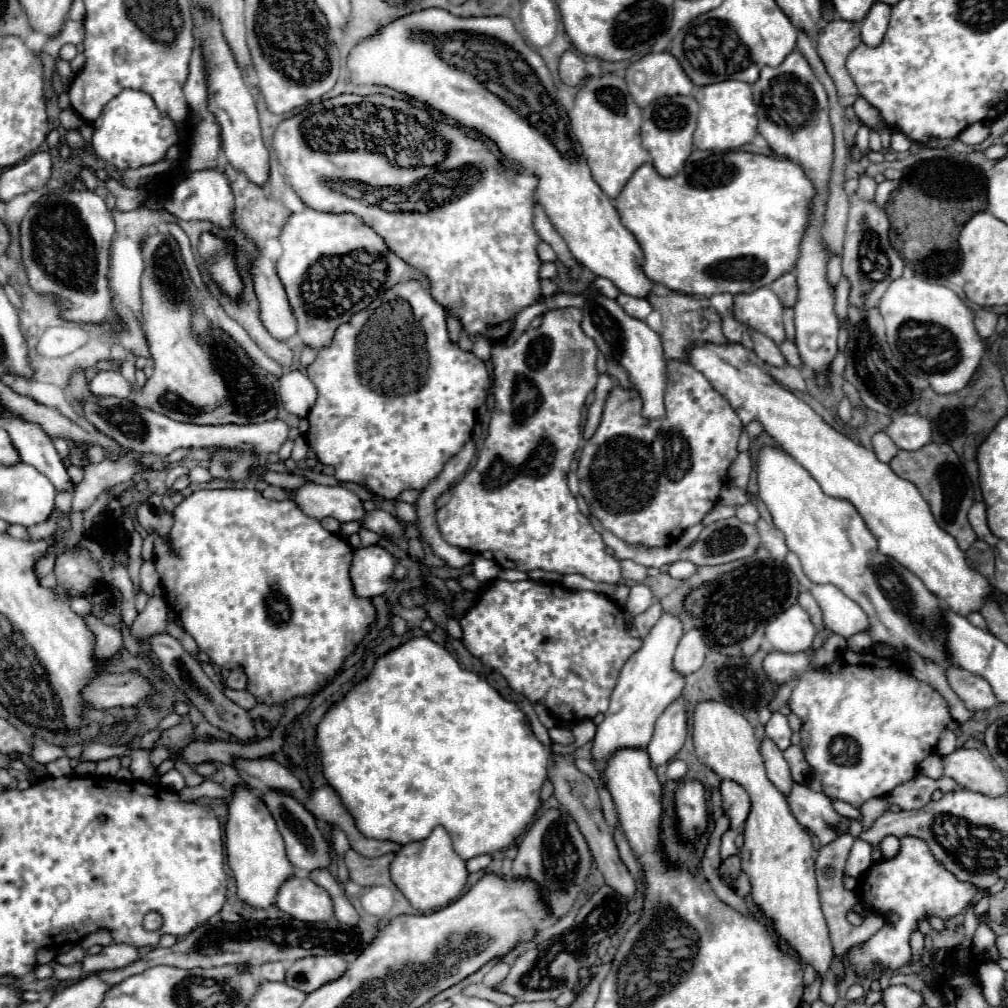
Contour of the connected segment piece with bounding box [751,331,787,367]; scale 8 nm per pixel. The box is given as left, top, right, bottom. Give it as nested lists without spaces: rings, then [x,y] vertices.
[[[751,331],[751,337],[753,337],[753,343],[755,343],[755,353],[761,361],[765,361],[767,365],[775,365],[775,367],[785,367],[787,365],[787,359],[783,357],[779,345],[775,345],[775,341],[771,341],[767,335],[763,333],[757,333],[757,331]]]

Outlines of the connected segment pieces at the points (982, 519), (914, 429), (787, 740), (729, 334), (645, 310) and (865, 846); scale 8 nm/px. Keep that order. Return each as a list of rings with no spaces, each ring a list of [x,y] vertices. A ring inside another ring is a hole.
[[[975,503],[971,509],[969,509],[969,523],[973,527],[973,531],[977,533],[979,539],[987,541],[991,547],[995,547],[999,543],[999,539],[989,531],[987,527],[987,515],[985,515],[985,503]]]
[[[899,415],[895,417],[885,433],[893,439],[899,449],[915,451],[931,441],[929,421],[921,415]]]
[[[779,711],[773,713],[769,723],[765,725],[765,735],[777,743],[779,749],[787,749],[791,745],[791,727],[787,723],[787,717],[781,715]]]
[[[729,317],[729,319],[723,319],[723,333],[729,341],[741,341],[741,333],[745,331],[745,325],[739,323],[737,319]]]
[[[621,293],[617,297],[617,303],[625,309],[627,315],[631,315],[635,319],[647,319],[647,315],[653,311],[653,307],[651,307],[651,303],[647,299],[631,297],[631,295],[625,295],[625,293]]]
[[[855,839],[849,859],[847,859],[847,875],[859,877],[865,869],[869,869],[871,867],[871,851],[873,851],[873,847],[867,841]]]

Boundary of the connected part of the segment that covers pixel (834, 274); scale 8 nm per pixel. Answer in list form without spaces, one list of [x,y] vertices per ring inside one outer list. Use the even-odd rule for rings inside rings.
[[[841,255],[831,257],[827,266],[827,277],[831,285],[833,285],[833,289],[836,289],[841,276],[842,276]]]

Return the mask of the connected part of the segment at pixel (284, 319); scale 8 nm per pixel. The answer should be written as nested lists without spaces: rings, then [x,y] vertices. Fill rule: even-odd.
[[[259,257],[251,273],[263,325],[277,341],[291,339],[297,333],[297,321],[295,313],[291,313],[291,303],[287,301],[287,293],[277,277],[273,261],[269,261],[267,257]]]

